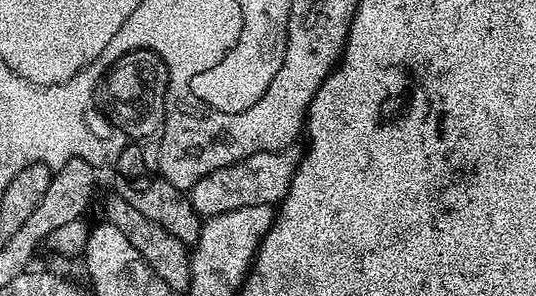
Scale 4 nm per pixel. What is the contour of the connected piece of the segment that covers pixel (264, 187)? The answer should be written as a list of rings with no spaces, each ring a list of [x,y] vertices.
[[[297,147],[282,148],[278,152],[257,152],[235,164],[204,174],[188,189],[192,206],[199,216],[209,218],[216,214],[228,214],[228,210],[258,210],[261,204],[277,205],[286,197],[288,186],[298,169],[300,152]]]

